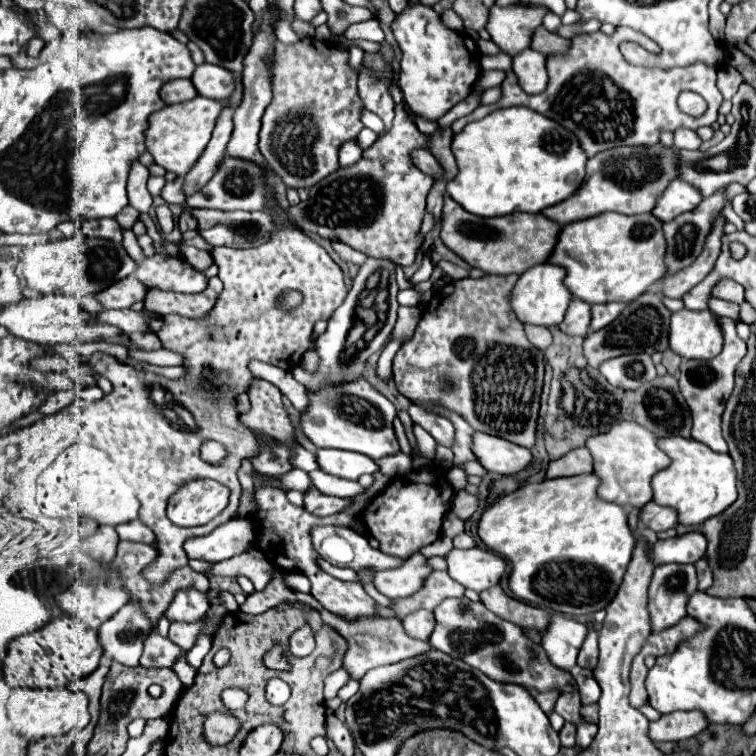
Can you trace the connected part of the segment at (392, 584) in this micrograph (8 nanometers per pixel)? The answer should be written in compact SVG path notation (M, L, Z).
M416 552L396 570L378 572L374 576L374 586L380 594L384 594L388 598L394 598L394 600L396 598L408 598L424 586L426 578L430 574L432 574L432 568L428 566L426 556Z

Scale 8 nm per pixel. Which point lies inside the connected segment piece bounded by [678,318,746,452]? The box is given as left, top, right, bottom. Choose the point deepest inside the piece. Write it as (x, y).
(704, 383)

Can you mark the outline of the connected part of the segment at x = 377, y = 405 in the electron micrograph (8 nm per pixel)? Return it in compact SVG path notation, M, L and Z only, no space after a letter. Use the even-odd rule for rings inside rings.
M356 380L356 384L344 384L344 388L324 388L316 396L310 396L310 406L302 414L302 428L306 436L318 448L340 448L372 456L374 460L400 452L400 444L394 432L396 408L382 396L370 382Z

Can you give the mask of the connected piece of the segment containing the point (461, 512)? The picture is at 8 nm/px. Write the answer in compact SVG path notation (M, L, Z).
M460 490L456 496L454 496L454 502L452 502L452 512L462 520L466 522L478 508L478 498L468 494L466 490Z

